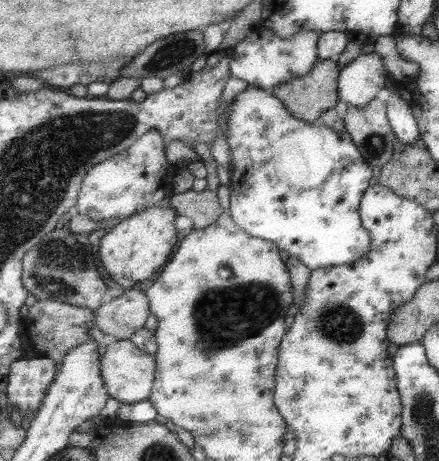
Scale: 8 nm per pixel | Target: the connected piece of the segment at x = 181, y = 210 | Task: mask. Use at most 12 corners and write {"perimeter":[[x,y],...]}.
{"perimeter":[[188,189],[167,205],[194,230],[224,213],[215,192]]}

